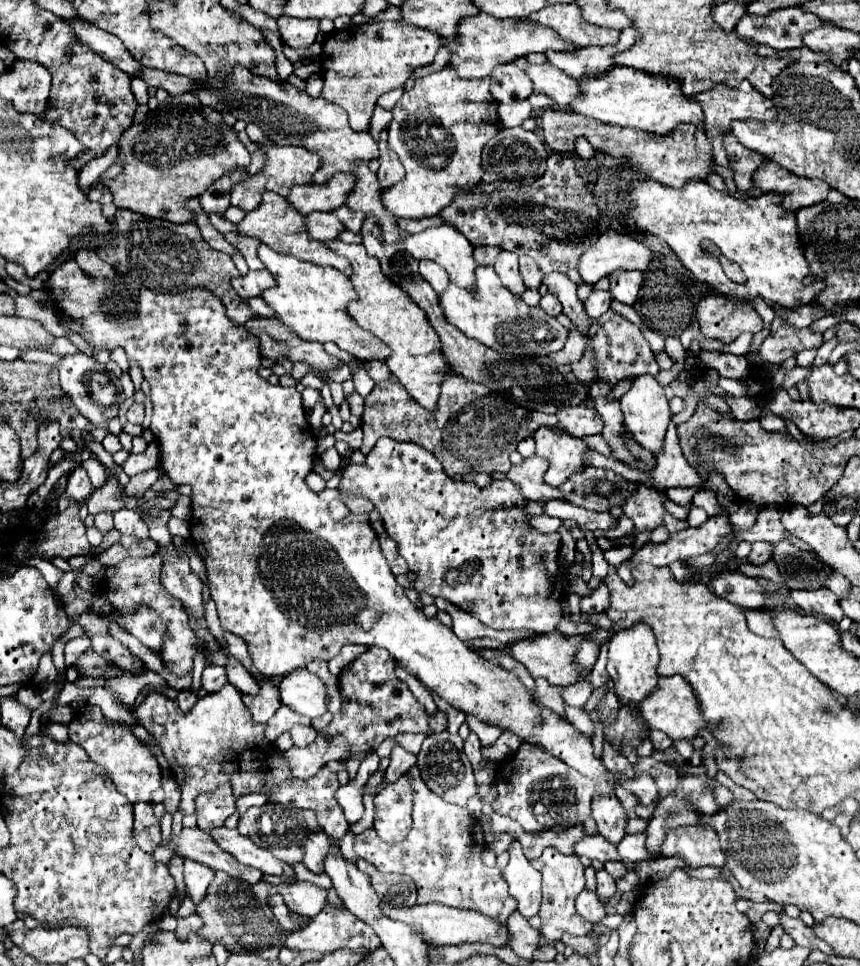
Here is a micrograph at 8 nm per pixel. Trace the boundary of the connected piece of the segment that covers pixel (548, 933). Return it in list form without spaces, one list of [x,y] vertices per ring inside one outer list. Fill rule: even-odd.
[[[545,849],[539,859],[533,859],[531,865],[543,875],[543,903],[541,903],[541,935],[547,941],[557,941],[561,933],[569,931],[573,935],[587,935],[593,931],[593,925],[581,919],[575,911],[575,897],[585,887],[585,867],[581,865],[577,855],[563,855],[557,849]]]

